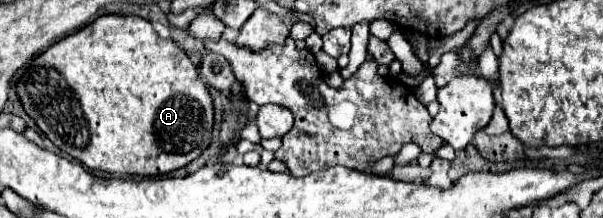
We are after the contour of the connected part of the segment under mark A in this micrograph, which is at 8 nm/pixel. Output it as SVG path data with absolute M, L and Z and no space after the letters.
M102 16L92 24L84 26L76 34L70 34L50 46L44 54L40 54L26 74L18 82L18 96L24 104L28 116L38 124L38 128L68 156L80 160L90 170L104 170L112 174L126 174L126 176L160 176L172 170L184 168L192 160L196 160L212 142L212 128L214 128L214 104L208 86L200 80L200 70L190 62L186 52L172 42L170 38L158 36L152 24L140 16Z

